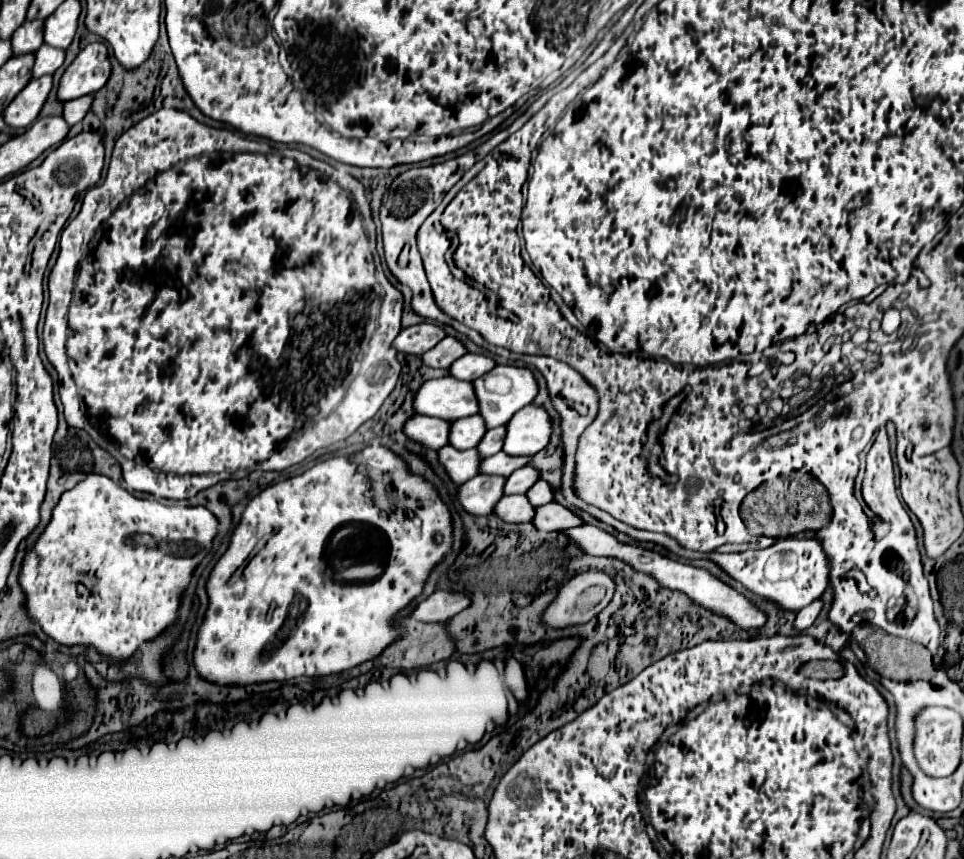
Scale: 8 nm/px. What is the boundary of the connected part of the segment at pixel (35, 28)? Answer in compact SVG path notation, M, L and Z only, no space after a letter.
M35 19L35 21L25 21L15 35L11 37L13 43L13 51L15 55L27 53L27 51L37 51L43 45L43 19Z

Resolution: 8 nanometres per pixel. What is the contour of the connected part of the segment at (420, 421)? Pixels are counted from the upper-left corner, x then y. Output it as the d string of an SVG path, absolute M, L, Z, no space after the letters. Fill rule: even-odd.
M415 415L405 423L405 435L431 447L441 449L449 445L449 431L451 421L439 419L439 417L427 417L427 415Z

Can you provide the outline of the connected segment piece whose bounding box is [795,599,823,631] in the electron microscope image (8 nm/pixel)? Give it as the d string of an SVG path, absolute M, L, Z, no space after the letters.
M815 599L813 603L809 603L807 607L803 607L799 613L797 613L797 619L795 619L795 629L799 631L805 631L807 627L813 625L813 621L817 619L817 615L821 613L823 609L823 601L821 599Z

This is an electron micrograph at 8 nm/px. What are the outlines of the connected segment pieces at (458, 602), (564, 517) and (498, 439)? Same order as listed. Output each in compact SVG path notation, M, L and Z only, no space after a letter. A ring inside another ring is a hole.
M435 591L427 601L419 603L413 615L419 621L447 621L469 607L469 603L469 597L459 591Z
M547 503L537 507L535 519L533 519L533 525L539 531L563 531L563 529L579 527L583 523L585 521L577 513L563 507L561 503Z
M503 425L503 427L489 429L487 435L481 439L481 443L479 443L479 447L477 447L479 453L481 453L483 457L491 457L491 455L499 453L501 447L503 447L503 441L505 441L505 433L507 433L507 427L505 427L505 425Z

